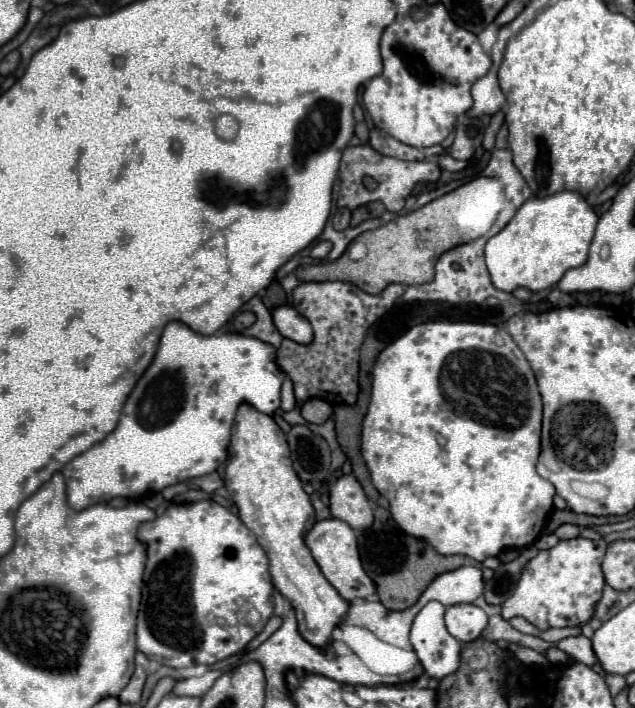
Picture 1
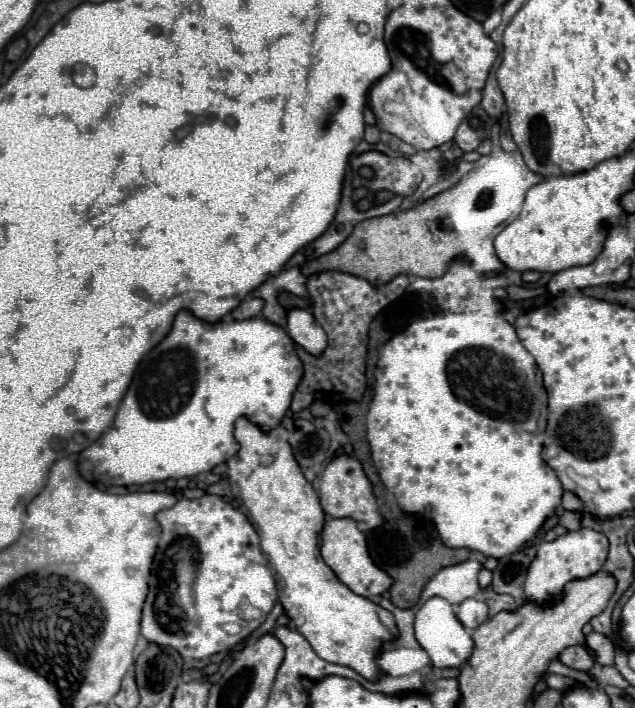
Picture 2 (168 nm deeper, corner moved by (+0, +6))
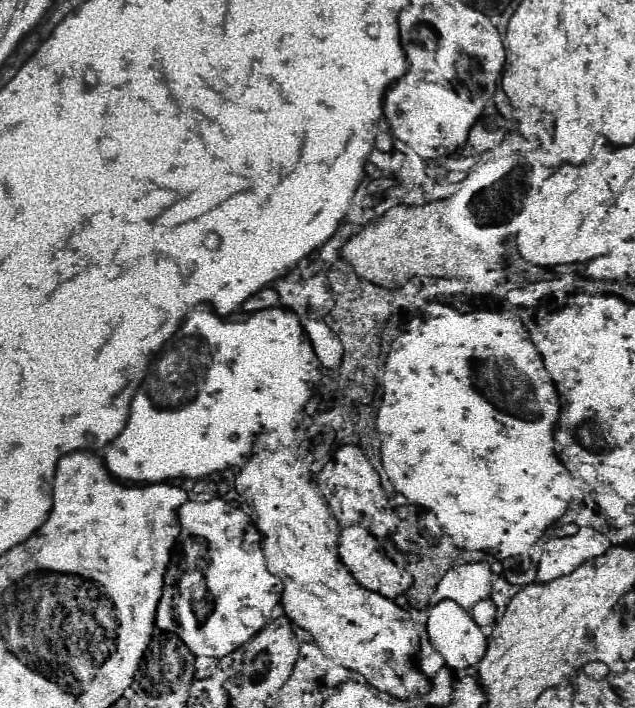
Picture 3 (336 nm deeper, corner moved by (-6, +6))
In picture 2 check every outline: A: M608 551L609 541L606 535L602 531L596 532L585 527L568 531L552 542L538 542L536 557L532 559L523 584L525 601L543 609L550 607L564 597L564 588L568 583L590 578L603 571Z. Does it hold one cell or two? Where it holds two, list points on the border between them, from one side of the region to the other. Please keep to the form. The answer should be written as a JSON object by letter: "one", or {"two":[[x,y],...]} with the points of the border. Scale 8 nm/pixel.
{"A":"one"}

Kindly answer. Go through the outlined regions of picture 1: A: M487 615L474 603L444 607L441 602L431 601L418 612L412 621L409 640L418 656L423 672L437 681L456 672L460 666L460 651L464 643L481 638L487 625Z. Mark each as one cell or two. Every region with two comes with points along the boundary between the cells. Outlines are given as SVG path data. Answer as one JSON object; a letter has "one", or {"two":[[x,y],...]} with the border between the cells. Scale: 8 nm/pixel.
{"A":{"two":[[446,607],[444,613],[445,627],[463,643]]}}

